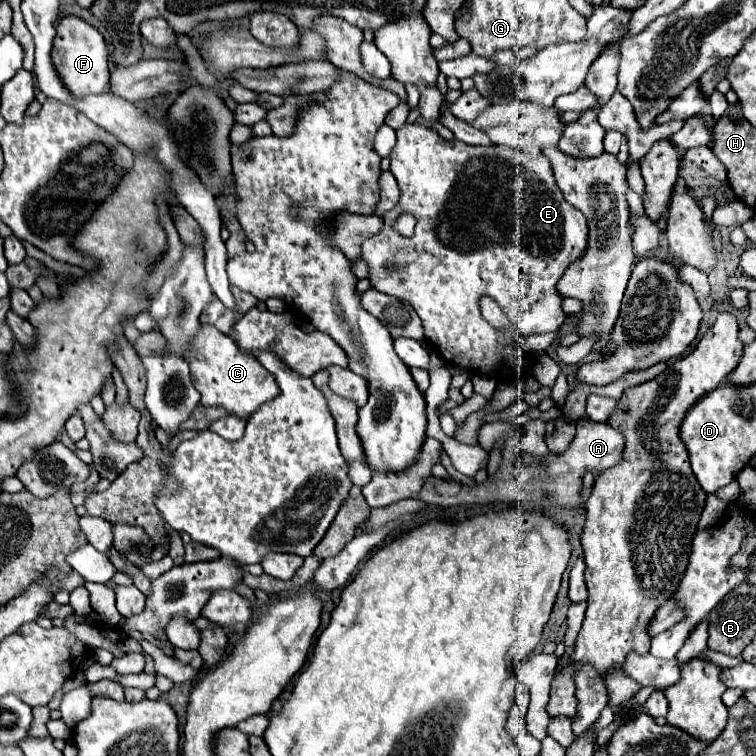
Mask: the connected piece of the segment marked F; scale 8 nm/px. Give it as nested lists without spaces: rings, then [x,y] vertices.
[[[63,17],[57,25],[57,35],[53,39],[53,65],[59,71],[65,87],[75,95],[103,93],[111,81],[109,73],[109,49],[103,35],[79,17]]]

